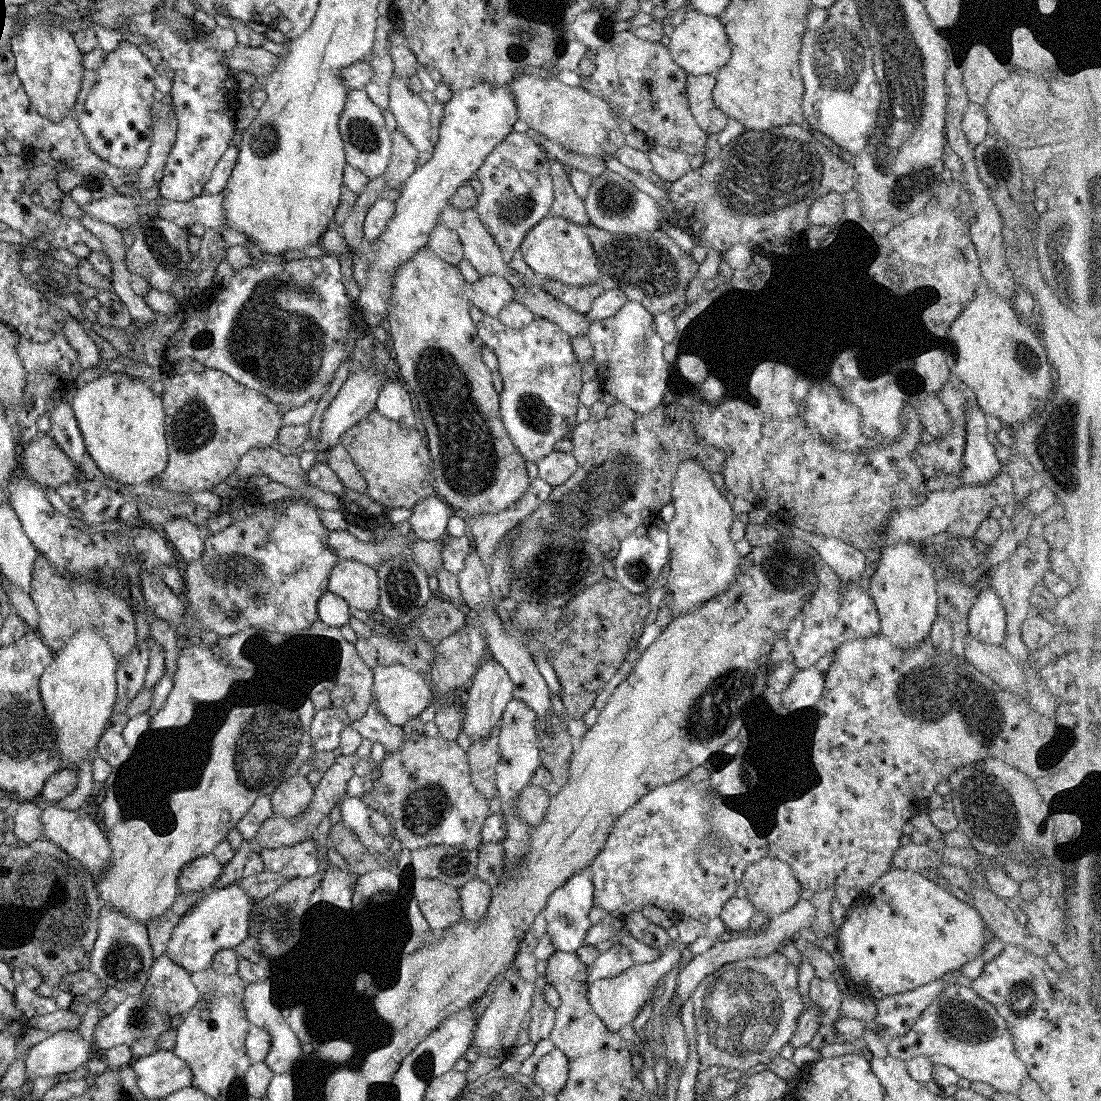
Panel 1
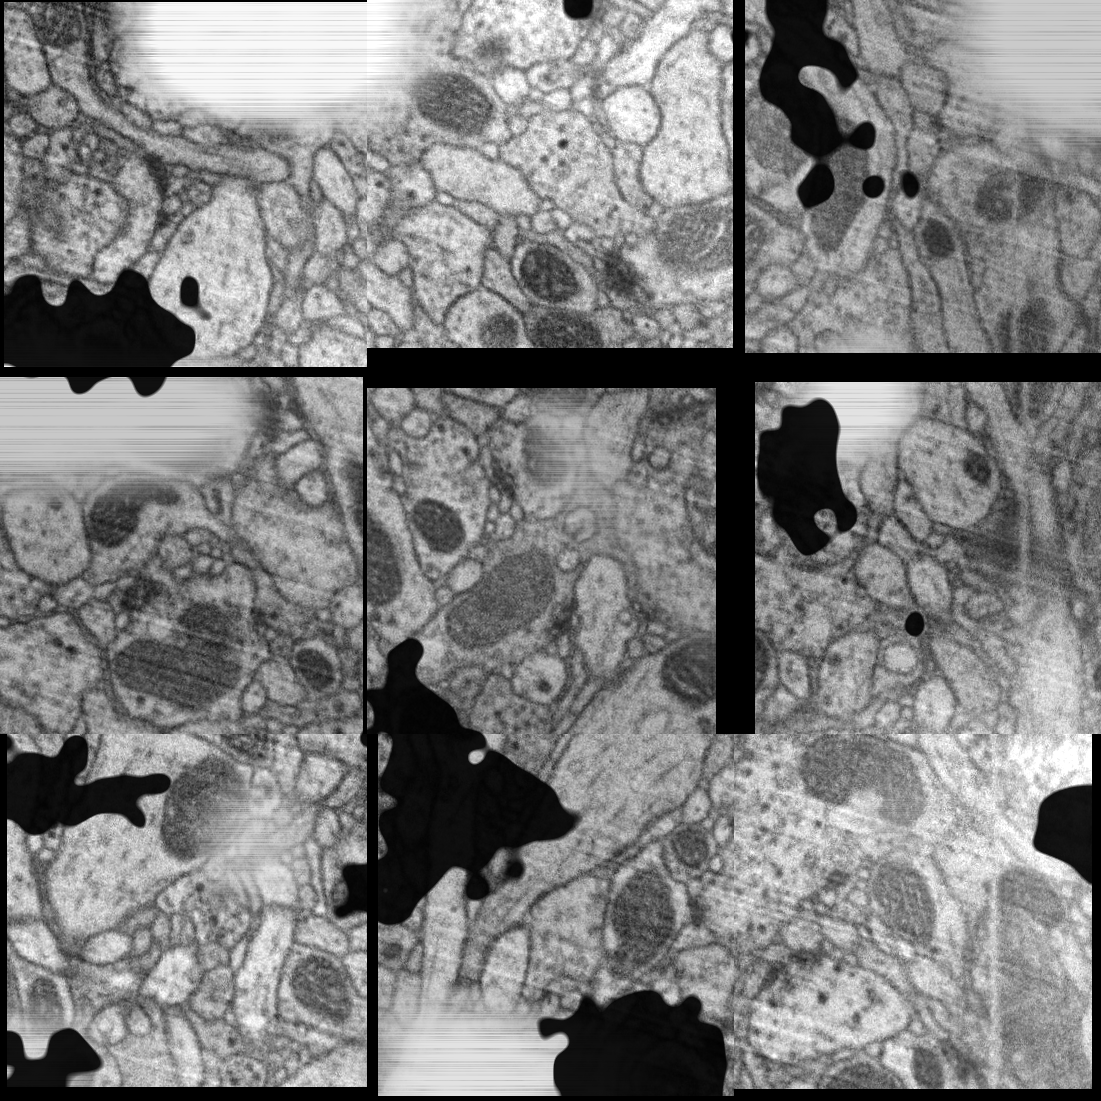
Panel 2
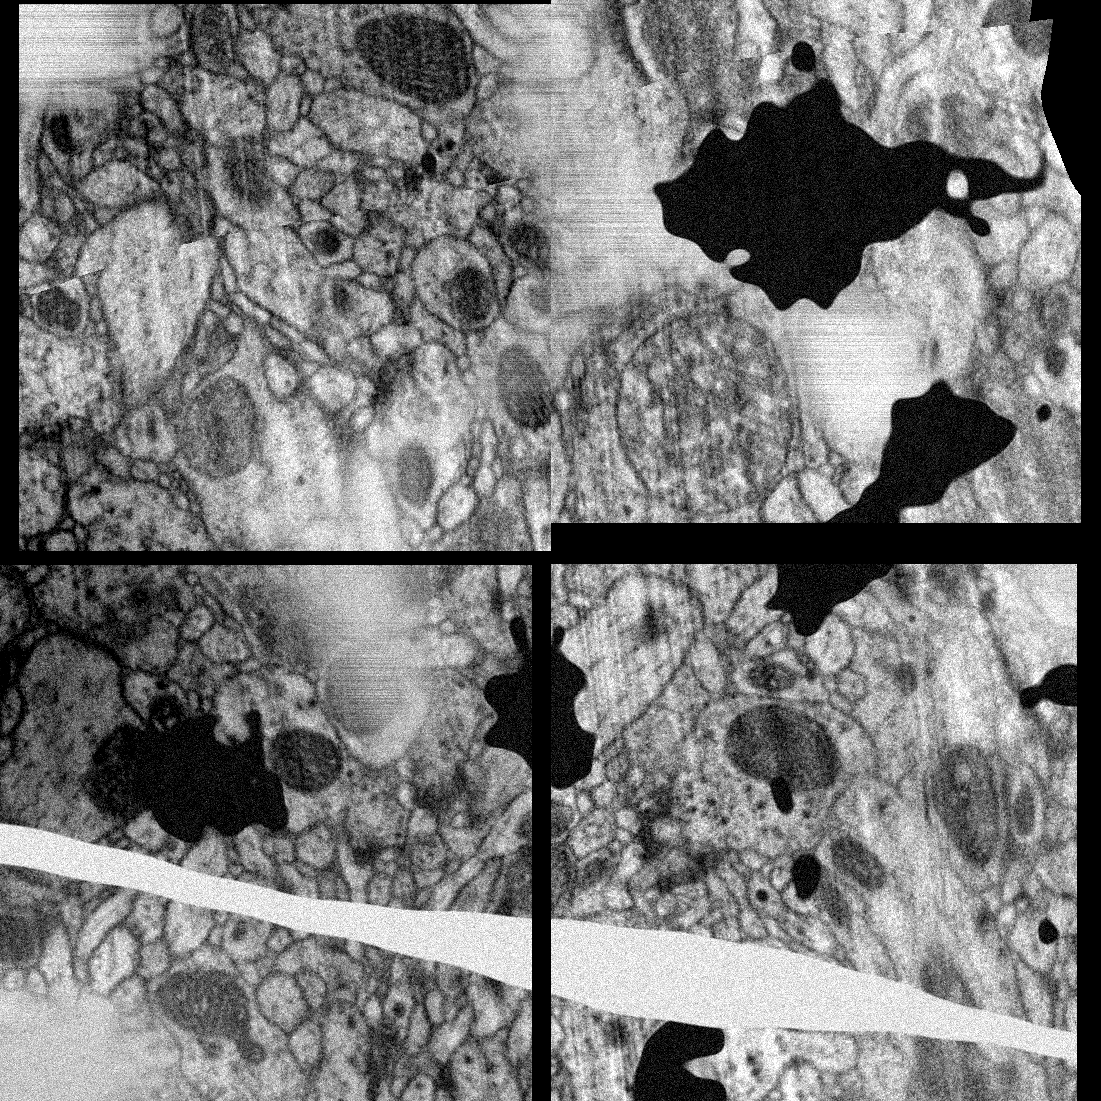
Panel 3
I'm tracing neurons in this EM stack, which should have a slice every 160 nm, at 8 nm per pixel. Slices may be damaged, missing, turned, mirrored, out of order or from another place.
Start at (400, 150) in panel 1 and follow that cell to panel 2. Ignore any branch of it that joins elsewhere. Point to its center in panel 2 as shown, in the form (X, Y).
(331, 235)

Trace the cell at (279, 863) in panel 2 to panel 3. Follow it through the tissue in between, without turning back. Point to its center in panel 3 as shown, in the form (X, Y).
(150, 828)

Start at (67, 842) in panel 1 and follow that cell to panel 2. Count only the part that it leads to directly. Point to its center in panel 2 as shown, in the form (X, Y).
(37, 941)

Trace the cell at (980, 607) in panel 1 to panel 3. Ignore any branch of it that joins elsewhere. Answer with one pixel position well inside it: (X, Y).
(829, 642)

